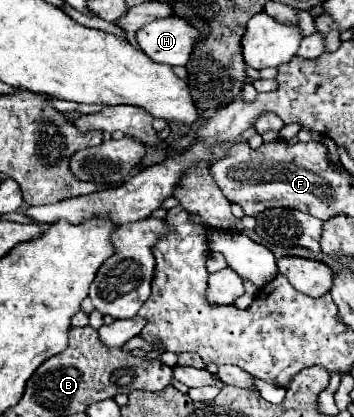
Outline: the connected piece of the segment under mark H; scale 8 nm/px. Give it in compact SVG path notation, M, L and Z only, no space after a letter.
M180 16L146 24L136 34L144 54L148 54L154 62L168 66L186 66L194 44L202 44L204 38L206 34L202 30L194 28L190 20L182 20Z

